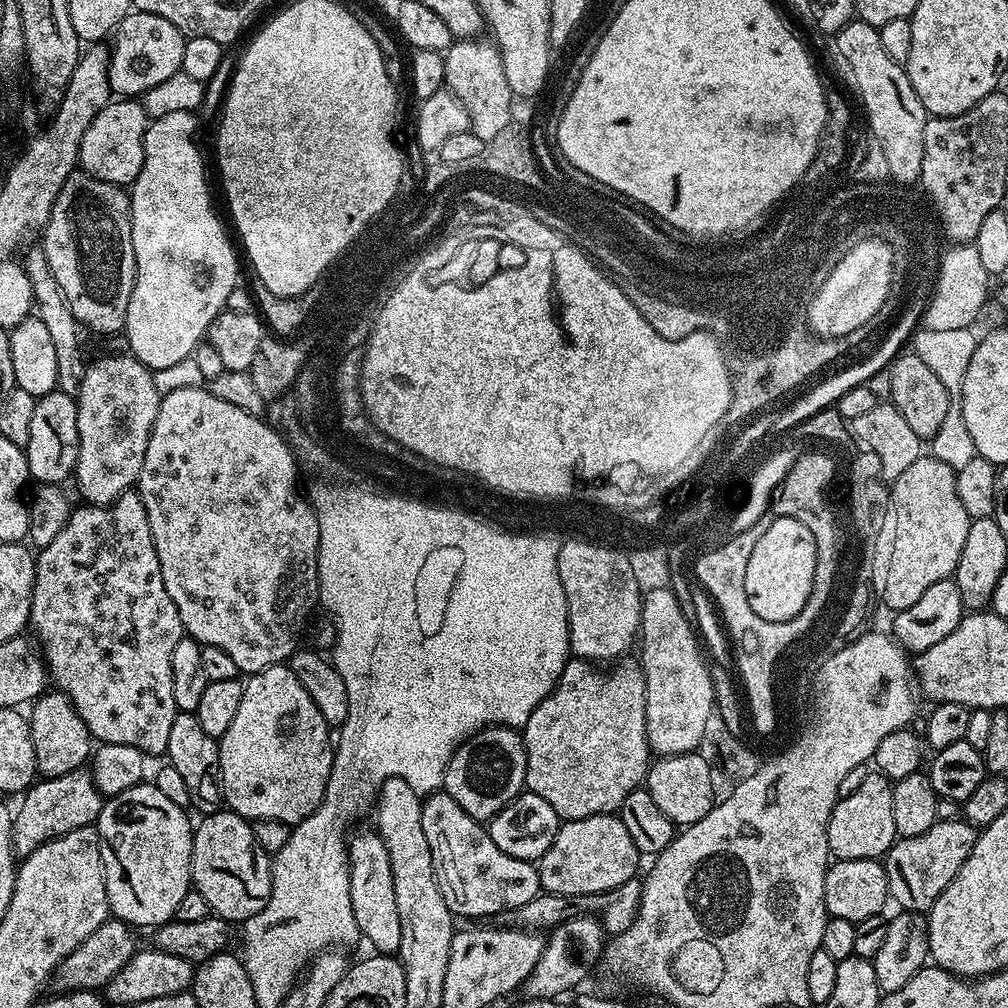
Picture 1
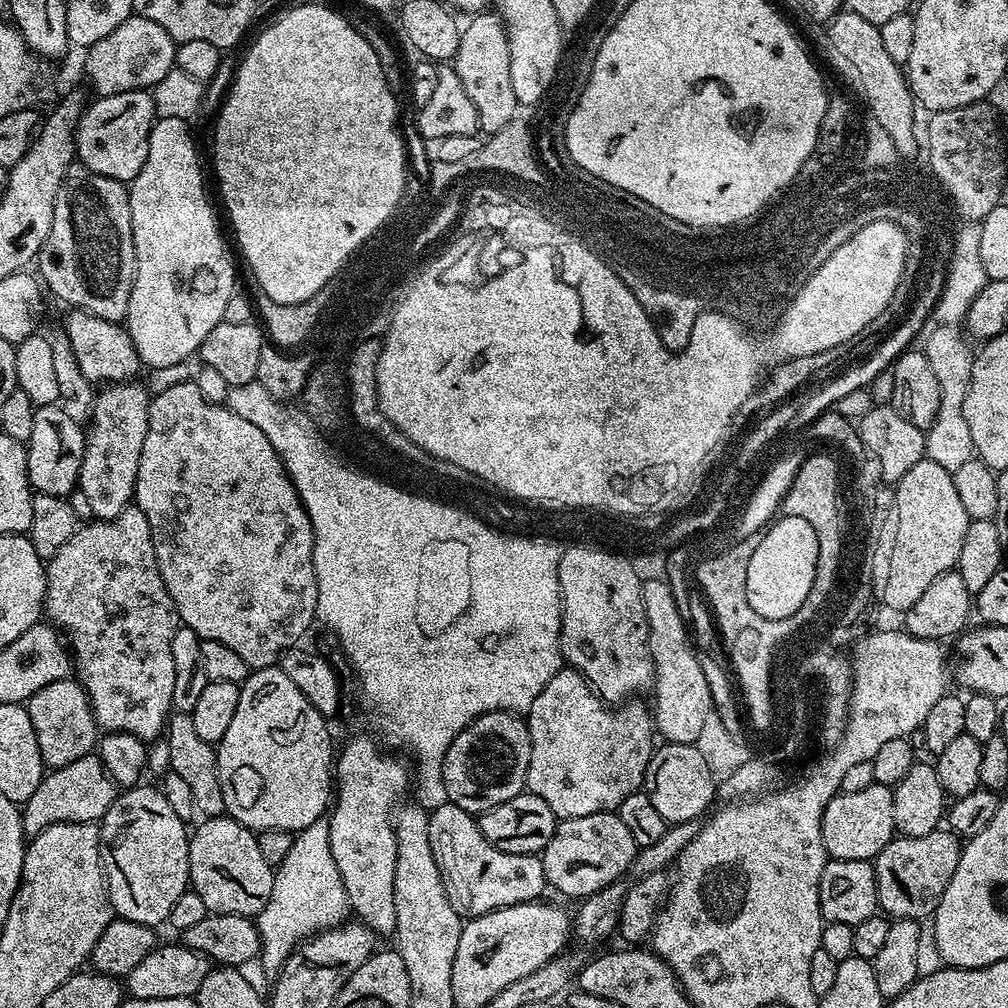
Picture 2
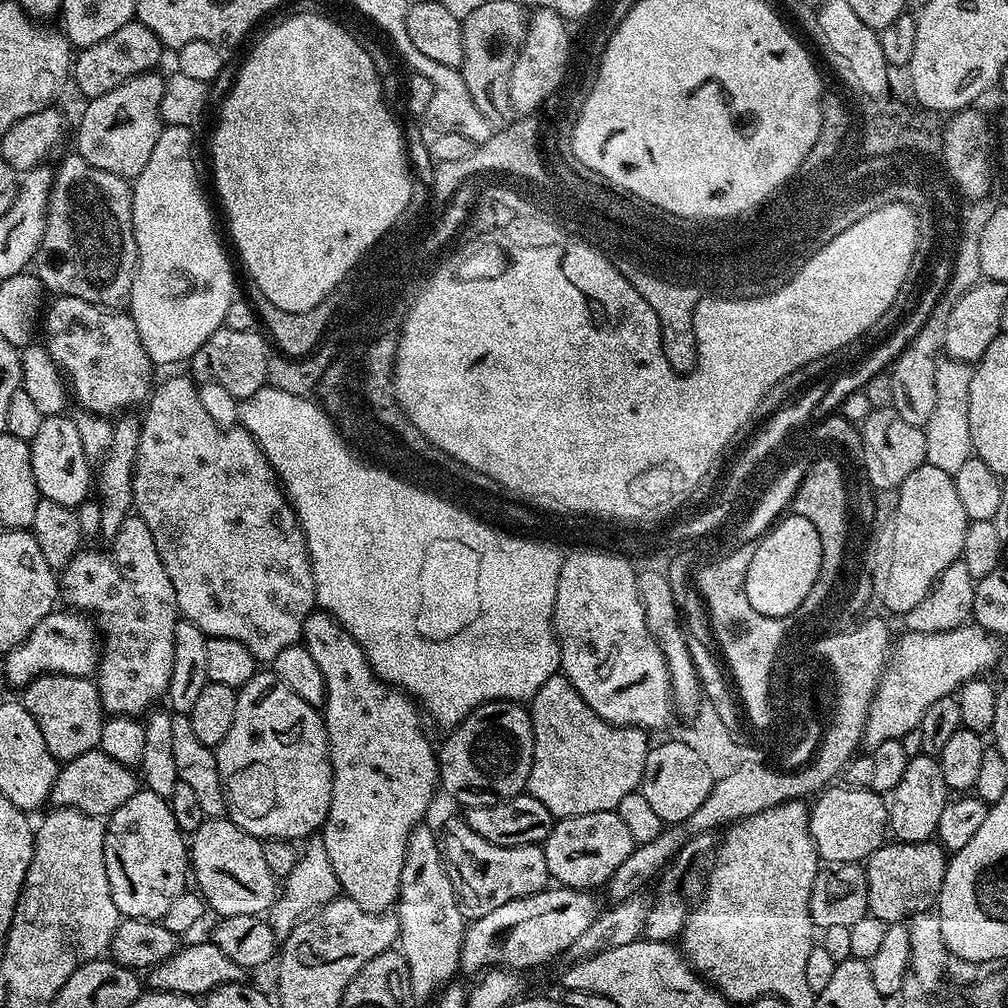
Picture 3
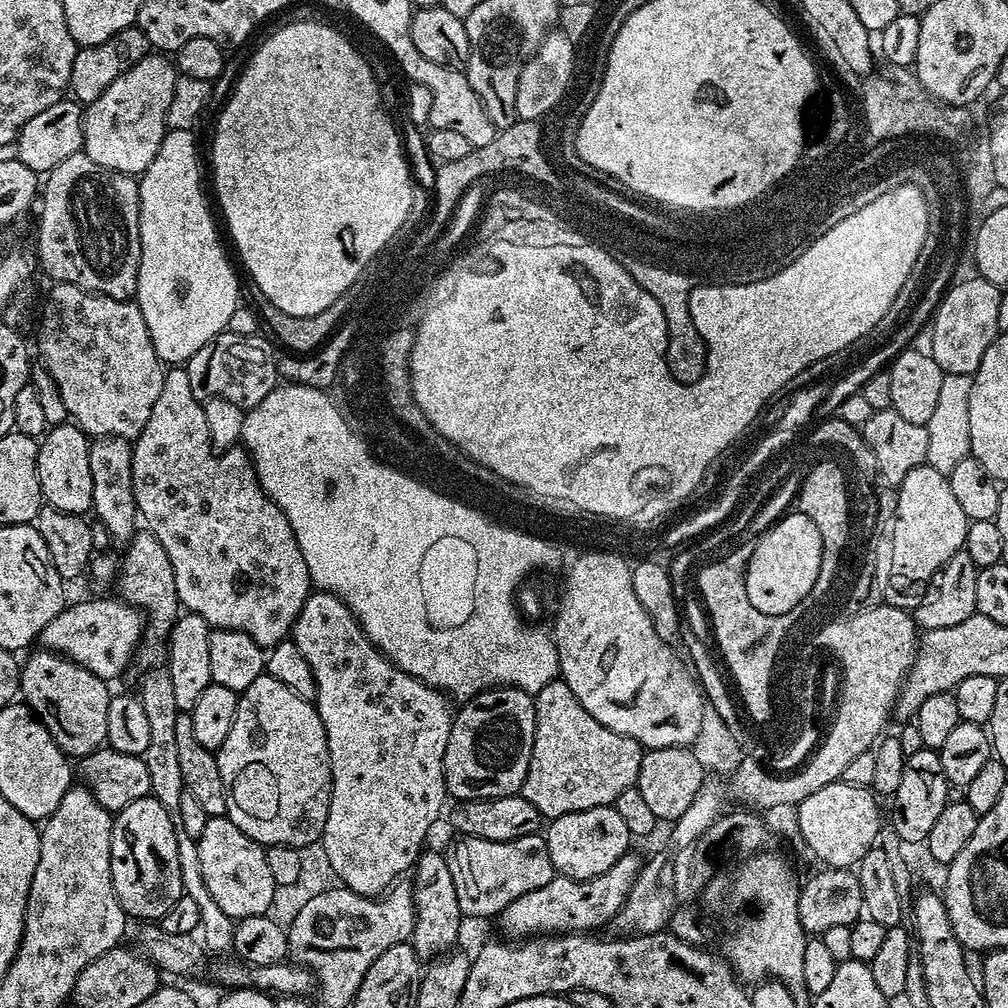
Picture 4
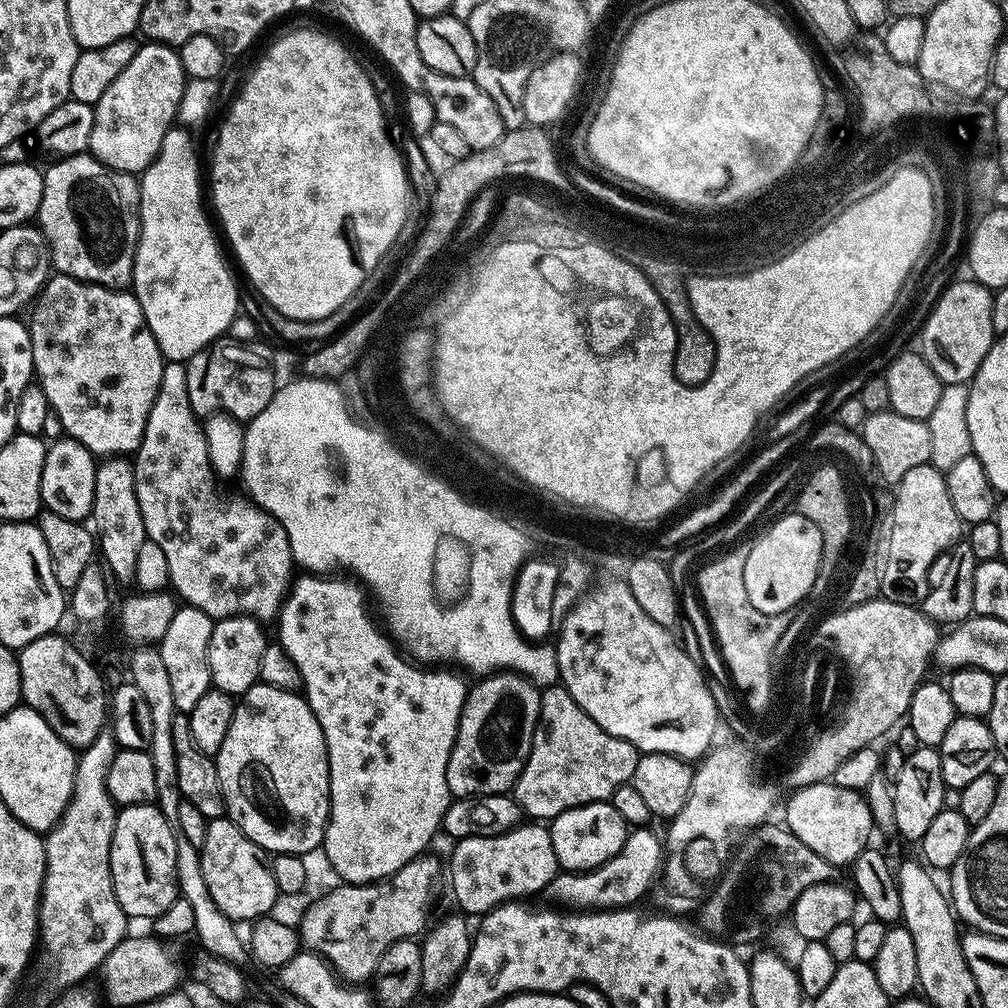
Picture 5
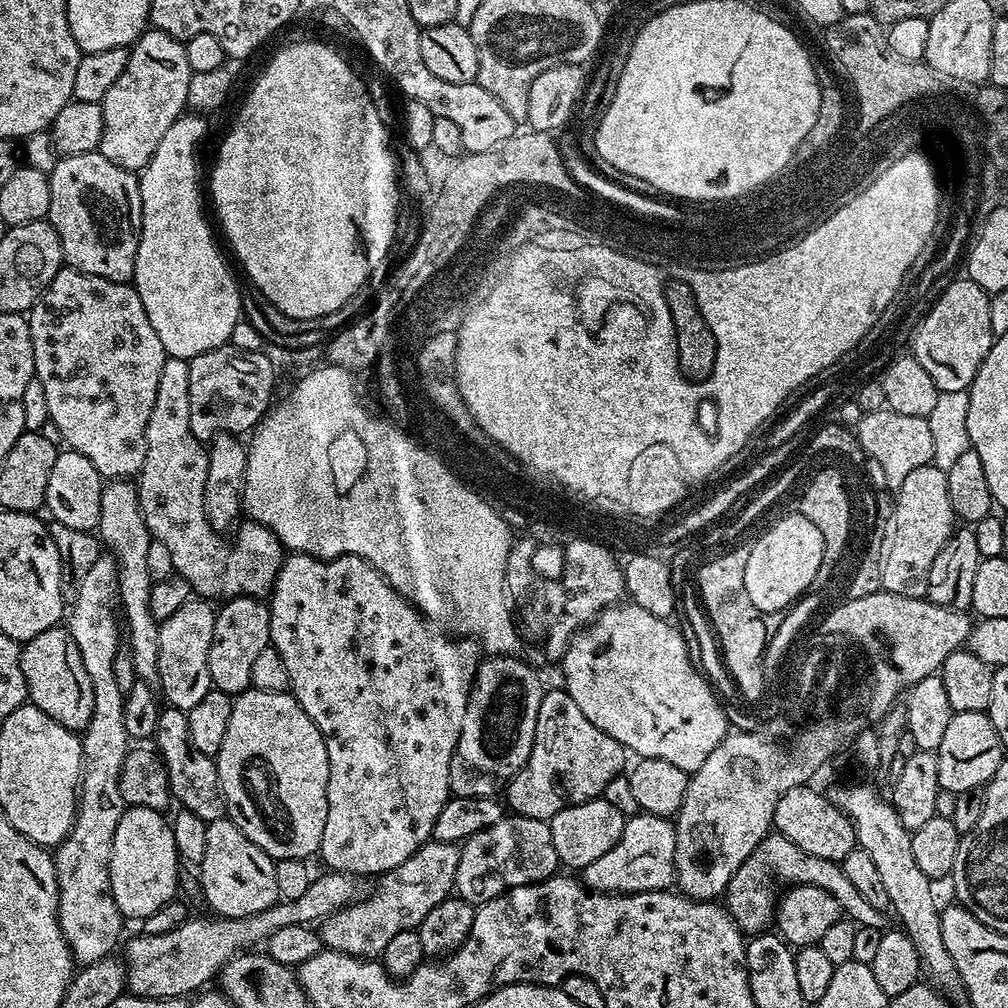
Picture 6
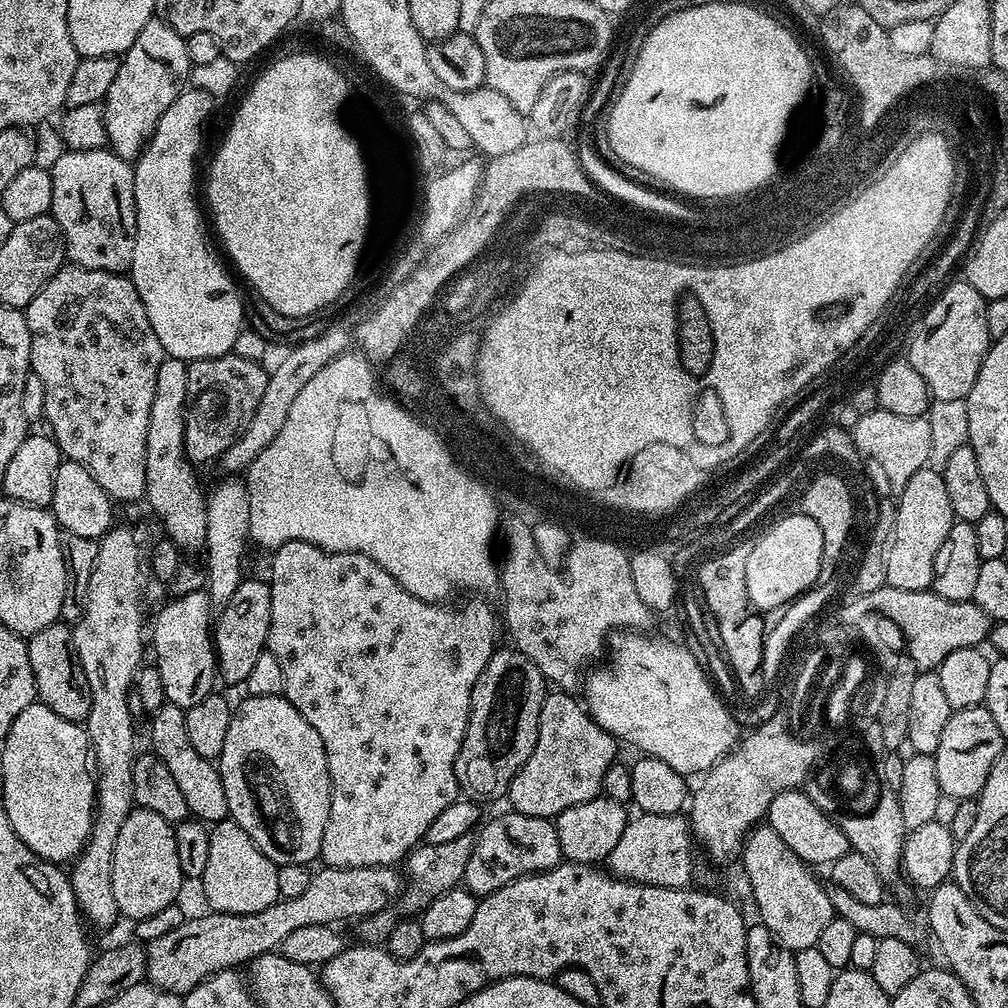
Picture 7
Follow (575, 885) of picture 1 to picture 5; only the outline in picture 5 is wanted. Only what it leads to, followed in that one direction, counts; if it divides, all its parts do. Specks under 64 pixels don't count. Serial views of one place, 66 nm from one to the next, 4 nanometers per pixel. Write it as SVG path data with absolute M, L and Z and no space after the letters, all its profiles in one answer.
M601 802L583 804L558 814L550 821L550 831L554 854L561 869L565 872L589 872L592 868L602 866L602 862L610 862L610 858L622 850L630 825L622 818L622 814L618 814L618 810L614 810L612 803Z

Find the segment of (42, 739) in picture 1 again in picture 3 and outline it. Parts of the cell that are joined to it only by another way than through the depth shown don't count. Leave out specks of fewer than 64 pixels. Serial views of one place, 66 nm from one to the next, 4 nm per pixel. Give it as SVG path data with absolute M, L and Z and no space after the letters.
M47 672L24 685L22 695L25 710L38 722L38 730L46 738L46 750L50 750L57 762L78 758L99 745L106 713L100 701L100 689L89 677Z

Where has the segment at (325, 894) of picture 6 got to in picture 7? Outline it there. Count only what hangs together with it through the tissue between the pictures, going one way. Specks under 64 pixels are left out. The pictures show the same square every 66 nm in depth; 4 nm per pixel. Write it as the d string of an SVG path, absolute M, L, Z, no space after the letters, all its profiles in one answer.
M362 866L361 868L329 868L321 867L313 871L310 886L306 886L305 892L299 898L286 898L277 900L275 904L266 906L266 910L258 910L258 914L226 914L225 912L209 911L208 916L200 916L197 920L185 919L178 930L170 930L163 938L154 938L146 944L146 977L147 983L155 988L161 988L164 992L183 994L194 990L206 978L210 978L215 972L236 970L247 965L249 960L258 958L267 952L275 952L280 943L301 926L318 926L319 924L337 925L338 920L353 920L359 922L367 917L391 909L392 903L401 899L406 887L403 875L396 873L395 867L389 866Z

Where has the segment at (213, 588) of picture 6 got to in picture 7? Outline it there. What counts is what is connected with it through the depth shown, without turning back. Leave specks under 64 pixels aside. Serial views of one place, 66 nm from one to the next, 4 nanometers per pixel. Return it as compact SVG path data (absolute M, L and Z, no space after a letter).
M165 358L158 366L158 382L154 382L154 406L150 406L150 426L146 430L146 504L164 523L167 539L177 548L203 549L206 534L205 489L200 489L197 469L184 453L184 410L188 407L186 382L188 364Z

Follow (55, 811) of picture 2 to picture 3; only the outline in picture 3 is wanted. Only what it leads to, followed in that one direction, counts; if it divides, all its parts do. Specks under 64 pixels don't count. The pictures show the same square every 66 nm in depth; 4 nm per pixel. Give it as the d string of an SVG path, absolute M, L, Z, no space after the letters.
M95 747L86 754L67 761L57 771L50 800L56 808L76 808L91 816L107 818L114 810L118 810L118 806L122 806L122 802L127 802L137 790L137 773L122 762L114 762L110 754L101 752L99 747Z

